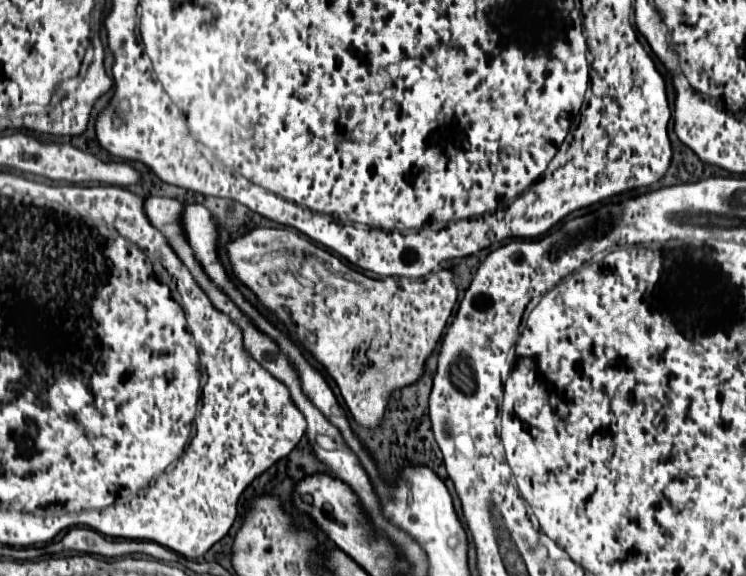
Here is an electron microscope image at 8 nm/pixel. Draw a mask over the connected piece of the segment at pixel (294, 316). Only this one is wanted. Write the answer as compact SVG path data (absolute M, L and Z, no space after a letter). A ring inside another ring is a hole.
M291 227L255 228L251 233L231 241L227 245L227 255L237 279L247 285L263 305L275 311L287 327L295 325L297 337L307 349L311 349L311 353L325 365L329 375L339 385L341 395L355 421L369 429L379 425L389 393L397 387L411 385L411 381L421 375L425 359L441 339L443 329L439 327L447 325L447 319L457 301L457 289L449 271L441 269L421 279L371 279ZM309 335L313 335L315 343L307 343Z

